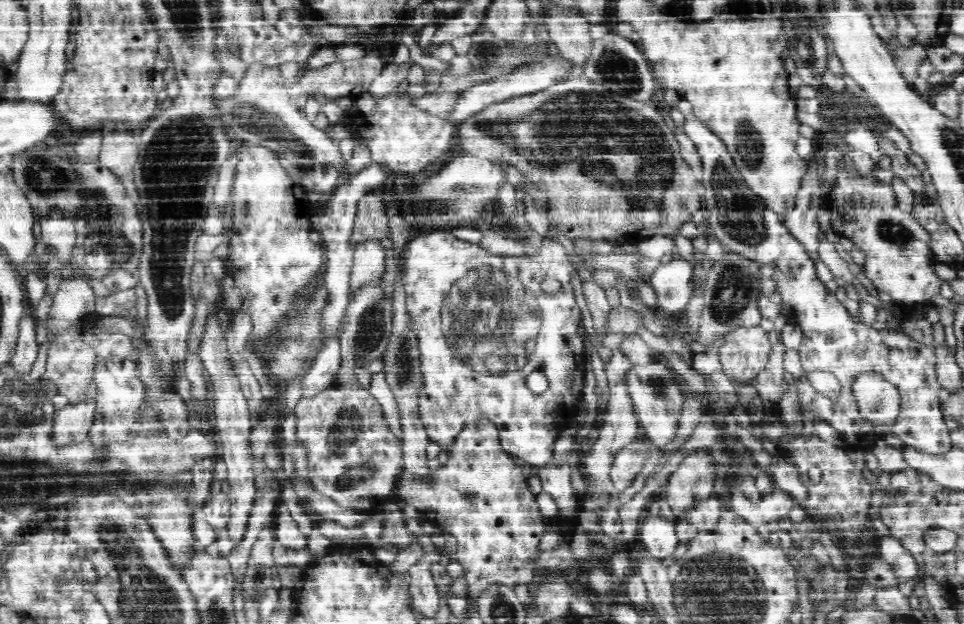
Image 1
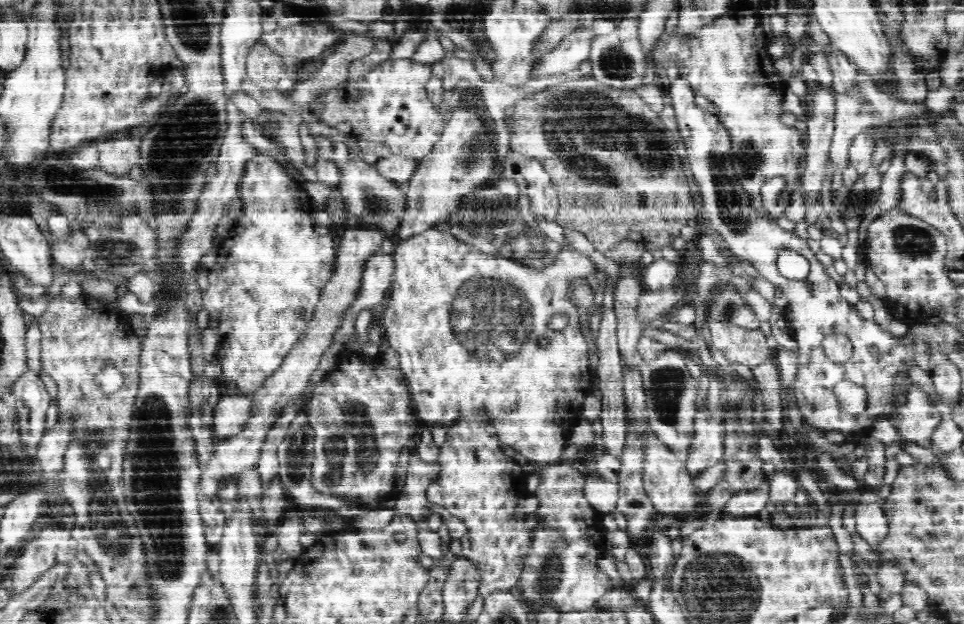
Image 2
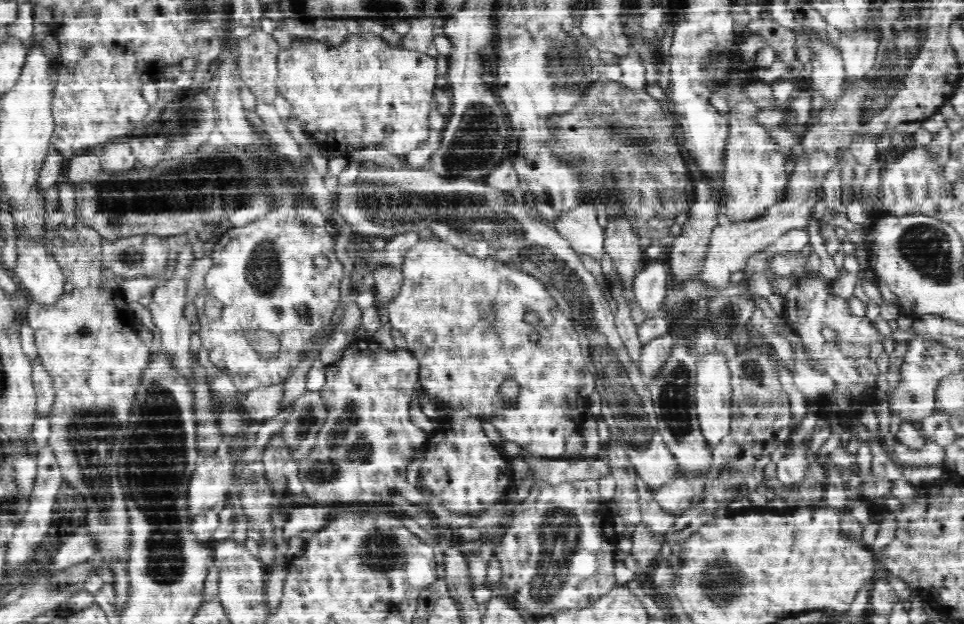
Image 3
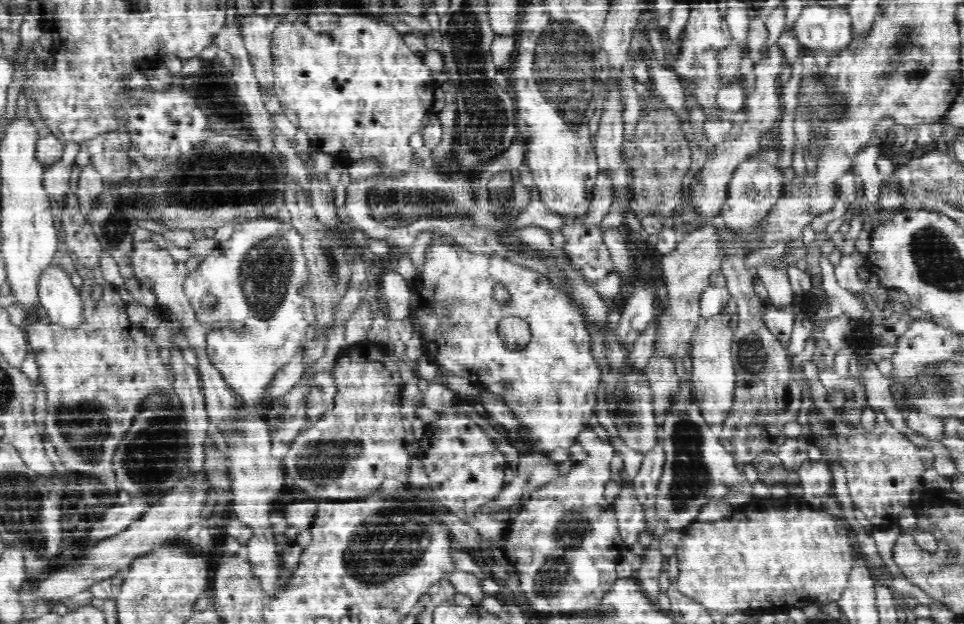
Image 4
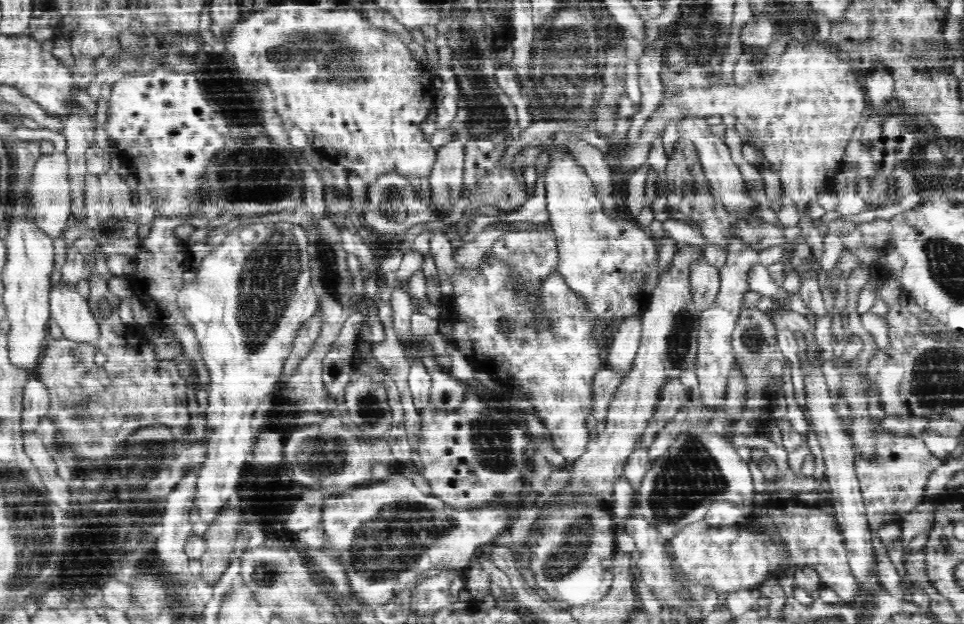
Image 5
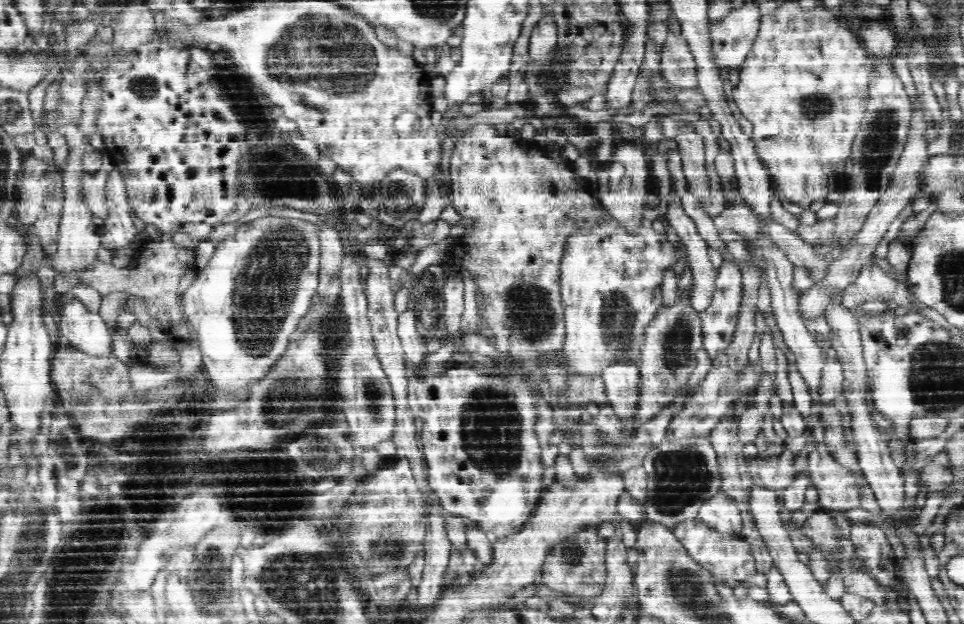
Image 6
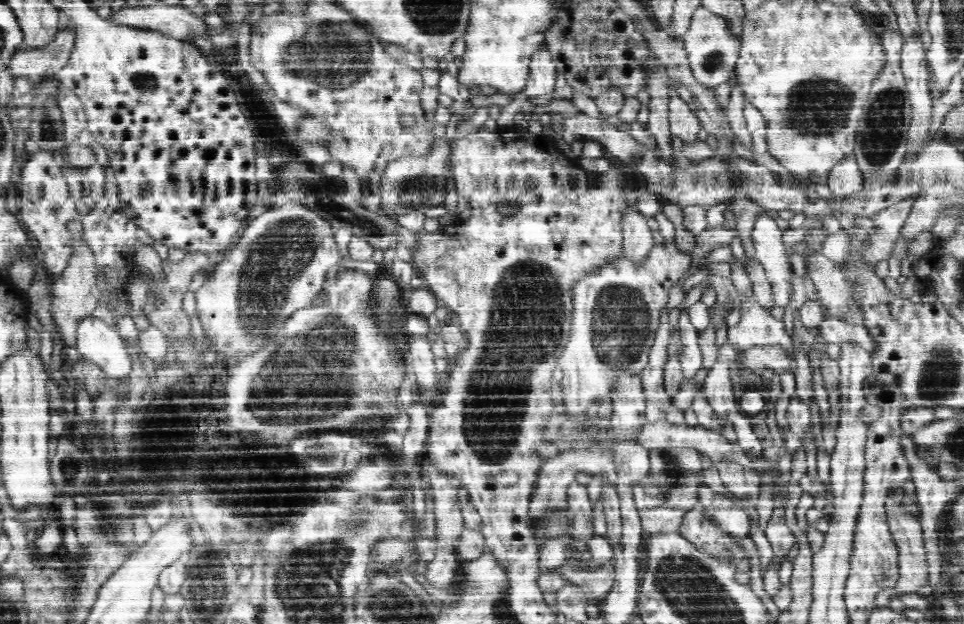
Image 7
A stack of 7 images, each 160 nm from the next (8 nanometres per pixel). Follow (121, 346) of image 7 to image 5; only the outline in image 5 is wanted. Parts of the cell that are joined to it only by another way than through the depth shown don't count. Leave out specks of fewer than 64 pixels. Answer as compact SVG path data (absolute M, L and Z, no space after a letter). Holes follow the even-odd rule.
M61 282L51 289L49 296L51 319L63 331L63 338L84 345L97 344L101 327L87 300L75 288Z

